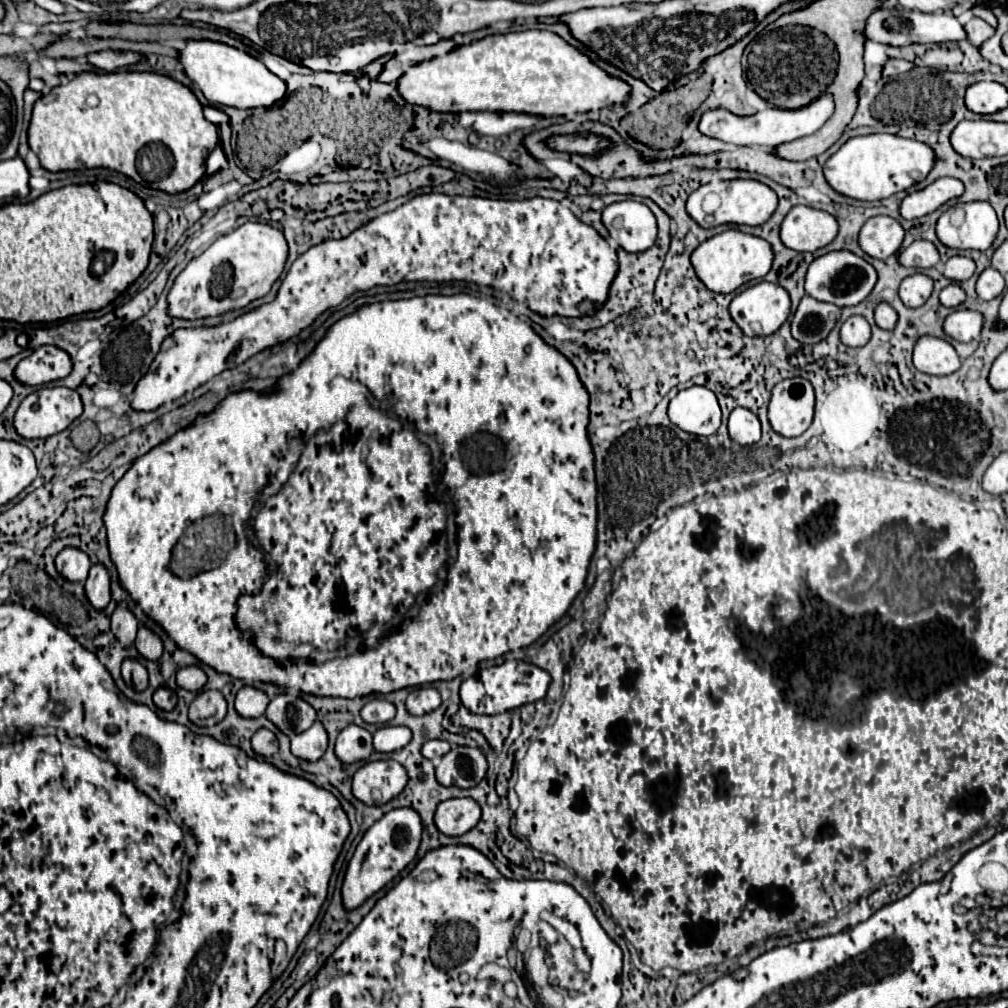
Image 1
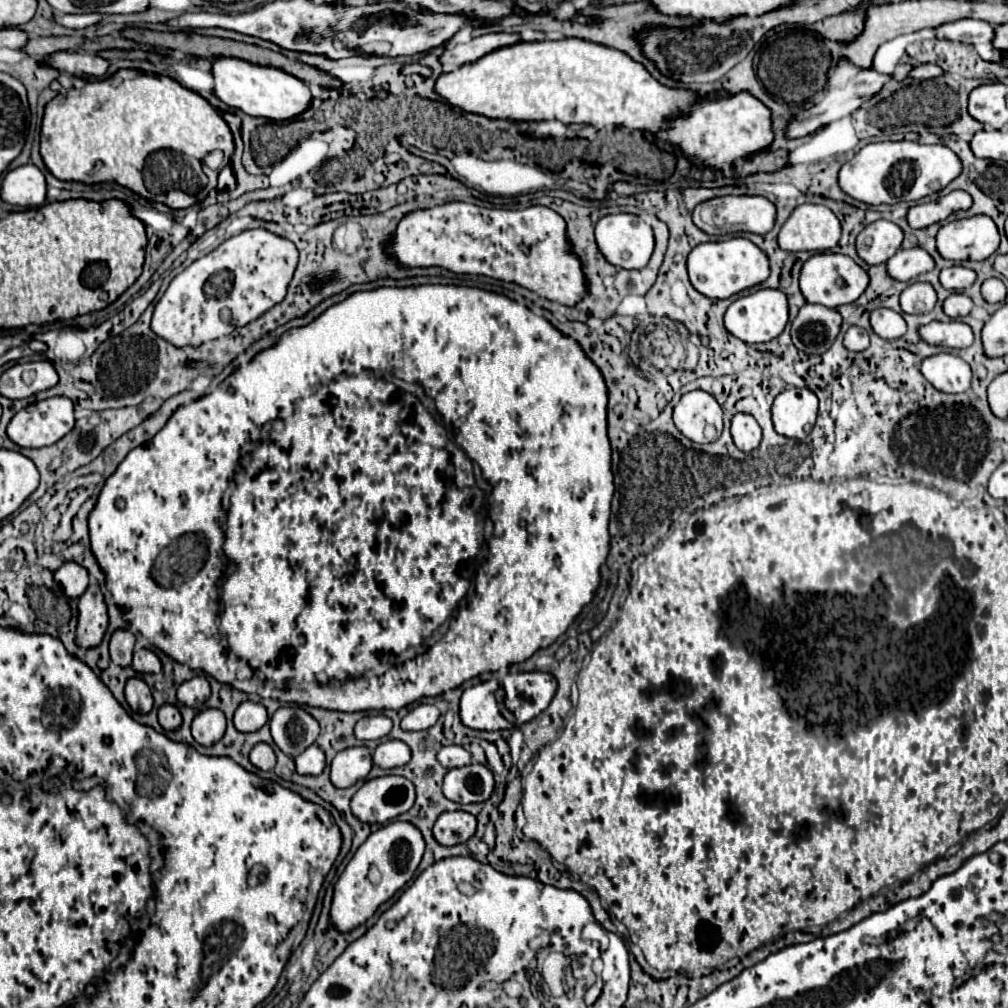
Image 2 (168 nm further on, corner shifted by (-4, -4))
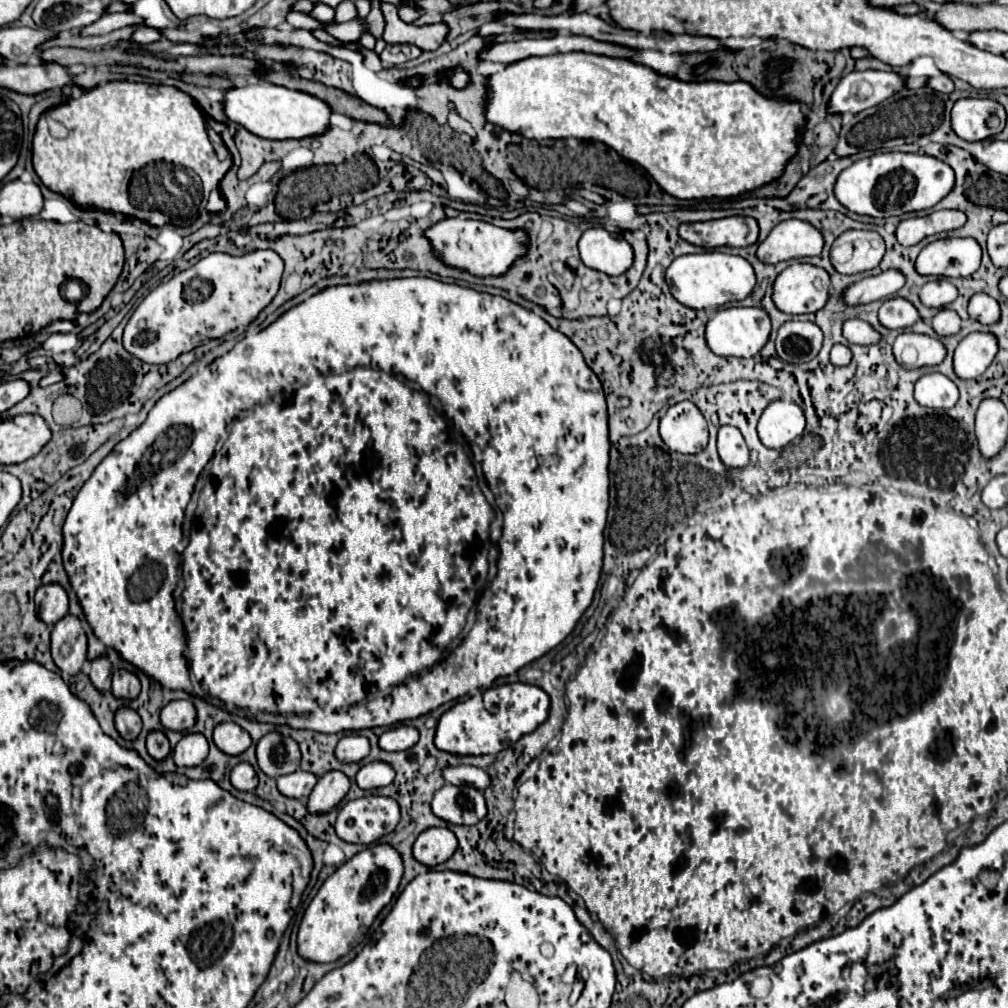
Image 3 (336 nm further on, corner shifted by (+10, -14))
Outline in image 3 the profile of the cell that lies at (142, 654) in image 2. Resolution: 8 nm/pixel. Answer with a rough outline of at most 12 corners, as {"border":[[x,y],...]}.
{"border":[[128,670],[114,672],[112,694],[138,698],[140,682]]}

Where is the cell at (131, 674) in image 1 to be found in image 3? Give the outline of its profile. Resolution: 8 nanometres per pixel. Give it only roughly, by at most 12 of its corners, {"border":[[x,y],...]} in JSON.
{"border":[[132,708],[116,712],[116,730],[124,740],[136,740],[142,720]]}

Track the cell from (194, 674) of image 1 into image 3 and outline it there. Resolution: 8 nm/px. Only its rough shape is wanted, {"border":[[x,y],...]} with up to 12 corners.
{"border":[[188,700],[162,708],[166,730],[184,732],[194,726],[196,710]]}

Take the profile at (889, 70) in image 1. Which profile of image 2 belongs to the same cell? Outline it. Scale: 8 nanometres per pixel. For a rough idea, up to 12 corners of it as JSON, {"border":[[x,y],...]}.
{"border":[[920,64],[908,72],[910,78],[920,80],[940,74],[932,64]]}

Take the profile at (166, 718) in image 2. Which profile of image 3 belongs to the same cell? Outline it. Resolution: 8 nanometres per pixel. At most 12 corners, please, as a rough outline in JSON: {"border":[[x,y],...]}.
{"border":[[150,732],[146,748],[154,760],[170,754],[168,738],[162,732]]}

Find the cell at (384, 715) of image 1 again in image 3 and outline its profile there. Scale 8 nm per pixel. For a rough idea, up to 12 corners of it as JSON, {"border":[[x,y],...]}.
{"border":[[360,734],[340,738],[336,758],[360,762],[368,756],[370,742]]}

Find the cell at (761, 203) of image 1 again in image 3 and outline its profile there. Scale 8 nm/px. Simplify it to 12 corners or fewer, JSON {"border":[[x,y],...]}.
{"border":[[746,216],[682,224],[700,248],[750,246],[758,222]]}

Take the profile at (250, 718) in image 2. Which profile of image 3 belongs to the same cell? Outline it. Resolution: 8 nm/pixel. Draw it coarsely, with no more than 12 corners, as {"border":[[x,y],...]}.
{"border":[[234,722],[214,728],[214,744],[238,756],[252,744],[250,734]]}

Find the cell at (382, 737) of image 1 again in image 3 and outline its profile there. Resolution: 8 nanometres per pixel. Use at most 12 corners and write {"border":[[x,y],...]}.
{"border":[[370,762],[356,774],[362,790],[388,786],[394,770],[386,762]]}

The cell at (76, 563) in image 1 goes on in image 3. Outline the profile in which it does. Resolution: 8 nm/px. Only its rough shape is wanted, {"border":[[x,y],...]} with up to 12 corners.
{"border":[[58,584],[40,586],[36,612],[54,626],[68,614],[68,596]]}

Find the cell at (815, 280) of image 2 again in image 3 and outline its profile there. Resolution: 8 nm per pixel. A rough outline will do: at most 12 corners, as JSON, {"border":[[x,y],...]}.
{"border":[[794,262],[776,276],[772,302],[784,314],[826,304],[826,270]]}

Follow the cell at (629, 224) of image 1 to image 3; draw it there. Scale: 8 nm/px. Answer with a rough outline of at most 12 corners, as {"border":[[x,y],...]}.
{"border":[[604,228],[578,242],[580,260],[608,276],[632,266],[632,246]]}

